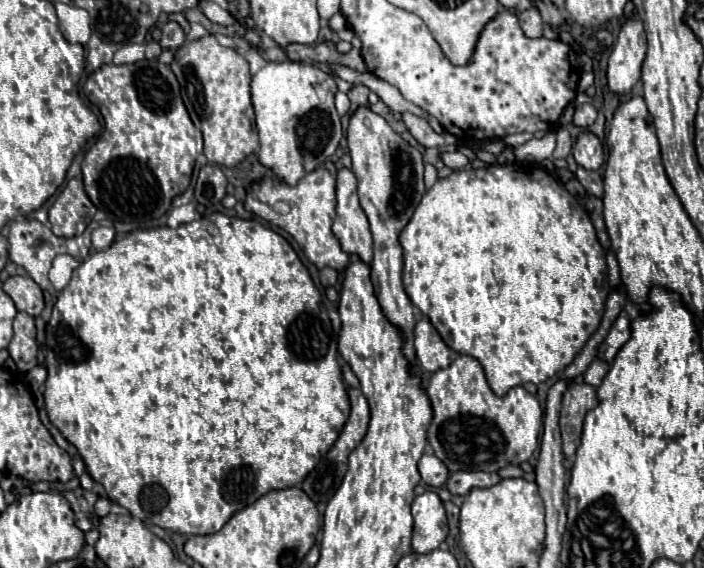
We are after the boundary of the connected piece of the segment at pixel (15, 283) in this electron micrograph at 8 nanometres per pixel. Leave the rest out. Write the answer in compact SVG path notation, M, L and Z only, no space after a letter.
M8 277L2 283L2 289L12 297L18 311L26 311L32 317L38 317L44 309L42 289L30 277Z

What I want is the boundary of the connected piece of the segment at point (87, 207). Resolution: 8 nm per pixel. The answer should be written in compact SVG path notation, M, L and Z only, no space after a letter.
M70 179L56 203L48 211L48 221L52 225L52 233L58 237L76 237L80 235L88 221L92 221L96 207L88 199L82 179Z

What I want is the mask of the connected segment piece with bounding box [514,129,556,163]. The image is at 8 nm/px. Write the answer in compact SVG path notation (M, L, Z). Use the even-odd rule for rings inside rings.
M550 129L544 137L540 139L530 139L528 143L520 145L518 149L514 149L518 161L528 161L528 163L540 163L548 157L552 157L552 151L556 147L556 131Z

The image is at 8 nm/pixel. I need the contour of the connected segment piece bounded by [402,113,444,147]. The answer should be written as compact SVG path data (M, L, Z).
M404 113L404 115L402 115L402 121L406 123L408 131L414 135L414 139L416 139L420 145L424 145L424 147L442 147L442 145L444 145L442 135L438 135L438 133L430 127L430 123L428 123L426 119L416 117L416 115L412 115L412 113Z

